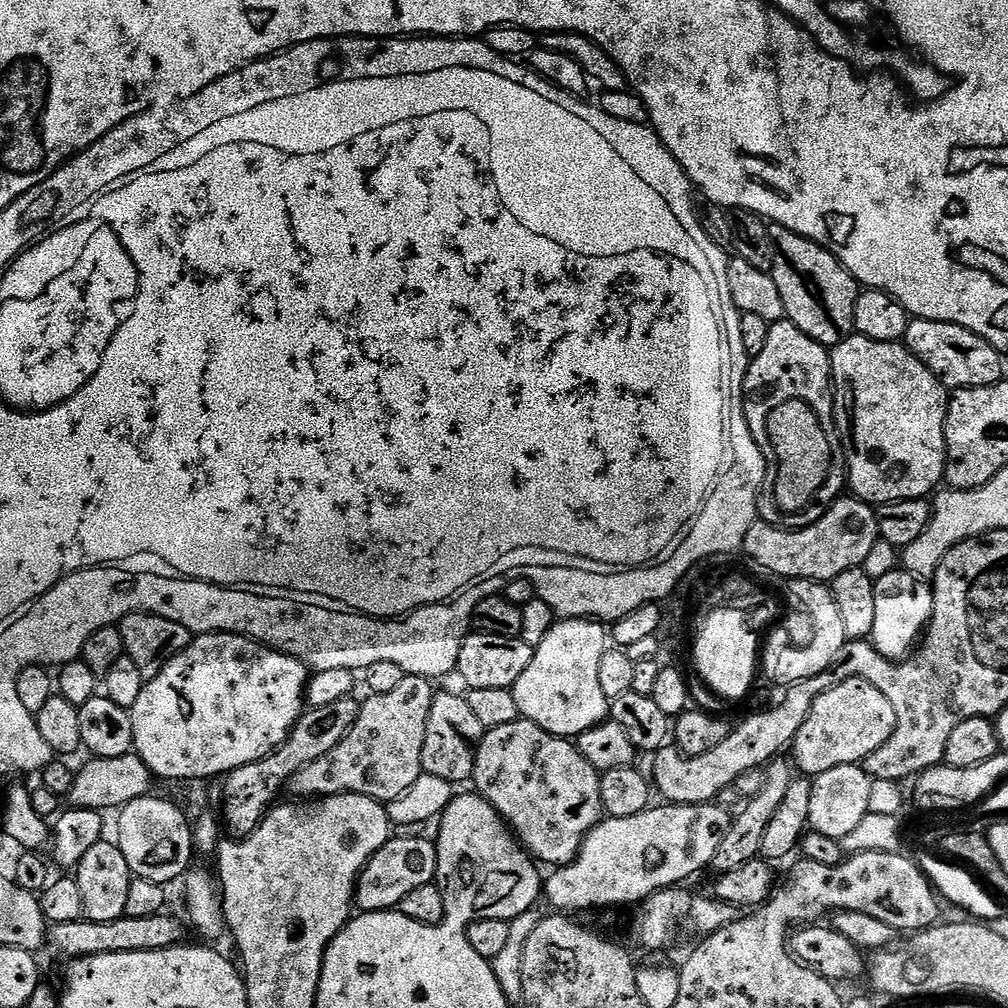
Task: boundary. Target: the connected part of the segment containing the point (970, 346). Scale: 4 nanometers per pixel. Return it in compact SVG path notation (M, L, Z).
M909 319L908 329L902 341L908 351L914 353L918 362L926 366L949 390L958 388L981 388L999 384L1005 379L1005 357L986 338L974 334L957 324L933 320Z

